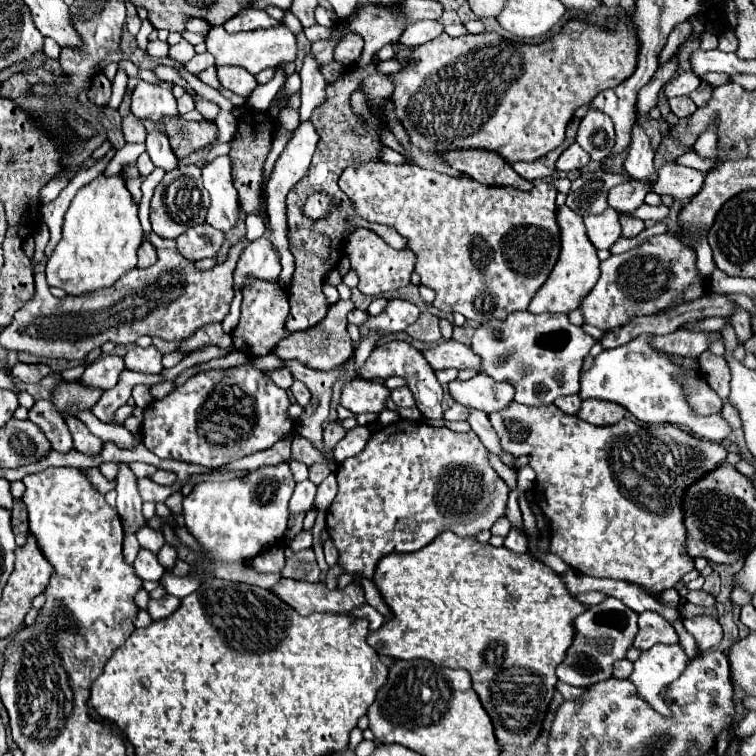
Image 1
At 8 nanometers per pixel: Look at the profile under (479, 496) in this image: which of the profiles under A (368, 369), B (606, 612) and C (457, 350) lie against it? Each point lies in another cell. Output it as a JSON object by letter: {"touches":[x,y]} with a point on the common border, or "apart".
{"A":{"touches":[455,431]},"B":"apart","C":"apart"}

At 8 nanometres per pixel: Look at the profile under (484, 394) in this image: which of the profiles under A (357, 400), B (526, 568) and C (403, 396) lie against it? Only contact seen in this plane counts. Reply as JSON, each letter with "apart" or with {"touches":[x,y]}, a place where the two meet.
{"A":"apart","B":"apart","C":"apart"}

